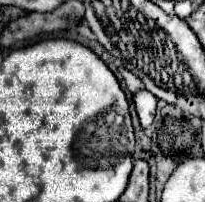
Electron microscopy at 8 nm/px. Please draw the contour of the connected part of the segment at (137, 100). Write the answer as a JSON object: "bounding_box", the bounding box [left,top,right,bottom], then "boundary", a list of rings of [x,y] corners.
{"bounding_box":[134,91,158,129],"boundary":[[[140,91],[140,93],[134,95],[134,105],[136,105],[138,117],[140,117],[140,123],[142,123],[144,129],[148,129],[154,121],[156,103],[158,103],[158,99],[152,97],[152,93],[148,93],[148,91]]]}

